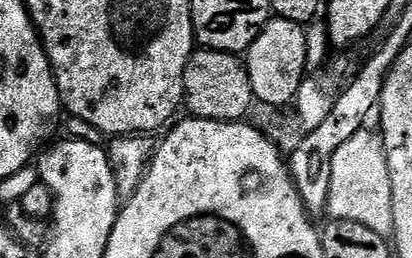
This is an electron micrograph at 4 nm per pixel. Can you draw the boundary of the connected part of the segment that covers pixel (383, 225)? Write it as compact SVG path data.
M364 129L358 131L337 153L333 153L333 177L329 177L329 201L326 214L331 219L344 219L345 221L357 221L373 233L384 237L393 232L393 201L391 200L391 178L389 177L389 165L387 154L383 152L383 140L374 130Z

